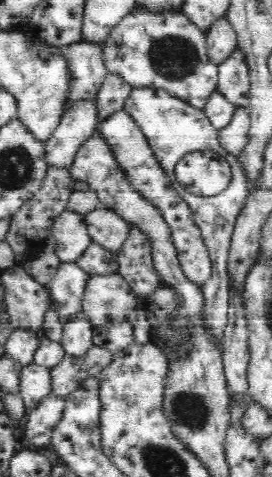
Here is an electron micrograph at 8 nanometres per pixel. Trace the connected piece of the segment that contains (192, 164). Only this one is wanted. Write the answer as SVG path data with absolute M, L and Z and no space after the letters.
M132 90L123 111L144 135L156 161L169 177L172 187L193 211L195 223L201 229L212 261L211 277L202 285L206 298L206 323L221 337L228 324L232 306L227 258L235 226L252 194L247 169L239 156L221 147L219 131L210 124L203 112L174 99L166 92Z

